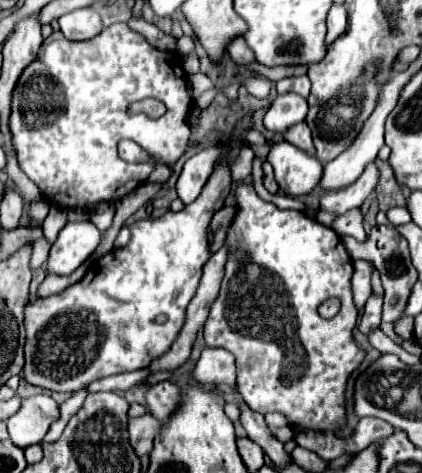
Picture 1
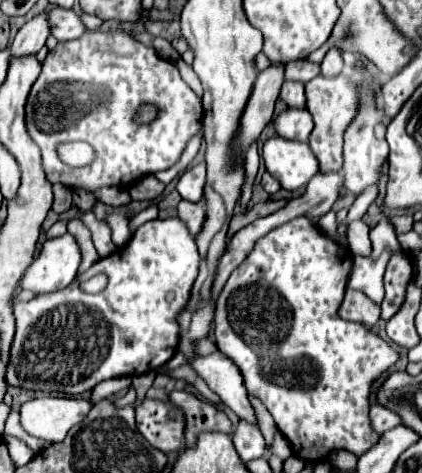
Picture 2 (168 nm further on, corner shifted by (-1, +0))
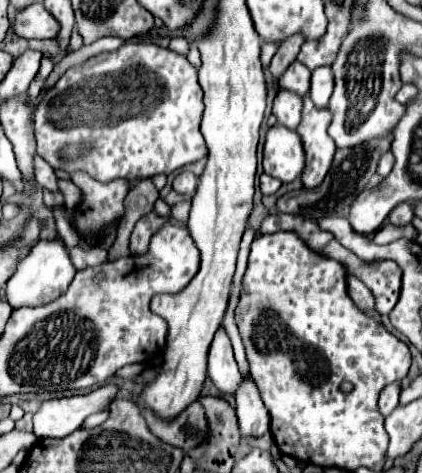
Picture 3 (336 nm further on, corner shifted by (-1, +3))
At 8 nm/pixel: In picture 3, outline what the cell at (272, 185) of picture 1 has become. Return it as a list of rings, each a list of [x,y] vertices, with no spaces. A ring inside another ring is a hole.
[[[261,174],[259,182],[261,182],[261,192],[263,194],[275,194],[279,190],[279,186],[281,186],[281,182],[277,178],[269,176],[269,174]]]

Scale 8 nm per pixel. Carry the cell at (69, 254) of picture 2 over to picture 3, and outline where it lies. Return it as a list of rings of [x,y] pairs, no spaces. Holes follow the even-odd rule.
[[[39,240],[31,248],[31,252],[17,264],[15,274],[7,282],[7,290],[5,290],[7,302],[13,308],[47,304],[49,300],[55,300],[57,296],[61,296],[61,292],[67,290],[75,272],[77,272],[77,268],[73,266],[69,250],[61,240]]]

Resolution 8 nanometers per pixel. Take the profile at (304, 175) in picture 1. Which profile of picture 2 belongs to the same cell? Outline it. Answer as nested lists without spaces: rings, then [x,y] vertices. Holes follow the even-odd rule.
[[[271,137],[263,145],[263,161],[267,171],[287,191],[305,187],[309,179],[319,171],[319,163],[307,143]]]

